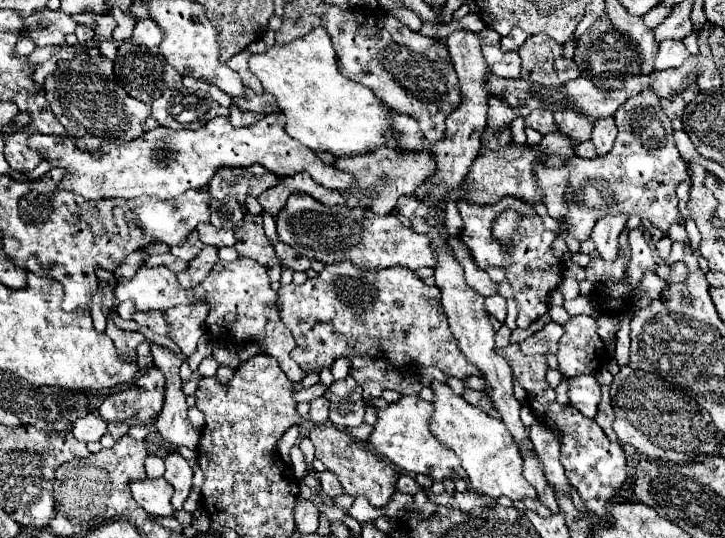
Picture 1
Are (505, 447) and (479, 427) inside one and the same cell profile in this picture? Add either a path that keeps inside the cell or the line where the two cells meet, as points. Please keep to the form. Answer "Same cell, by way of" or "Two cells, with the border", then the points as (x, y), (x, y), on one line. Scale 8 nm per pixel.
Same cell, by way of (492, 435)

